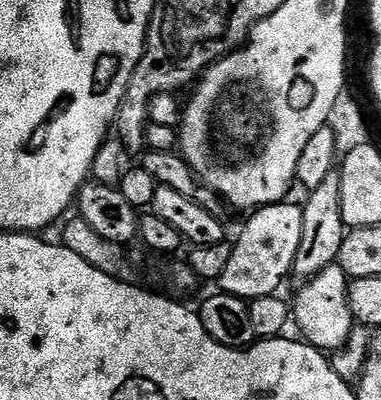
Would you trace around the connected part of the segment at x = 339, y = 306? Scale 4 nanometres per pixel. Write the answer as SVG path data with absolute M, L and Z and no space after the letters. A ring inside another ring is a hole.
M339 265L327 267L313 279L307 280L304 287L290 303L290 315L297 327L299 338L325 353L335 353L347 347L348 338L354 330L354 320L348 300L348 274Z

